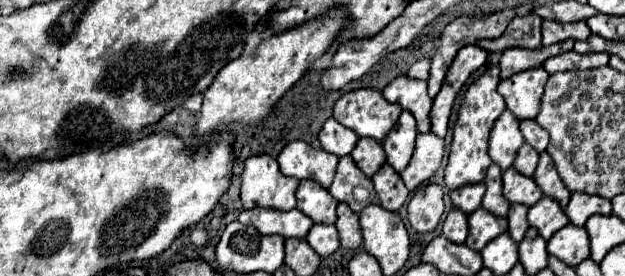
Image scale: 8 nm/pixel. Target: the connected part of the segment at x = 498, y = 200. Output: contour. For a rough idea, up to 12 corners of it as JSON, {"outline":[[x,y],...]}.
{"outline":[[490,165],[482,207],[506,217],[510,203],[502,195],[502,169]]}

